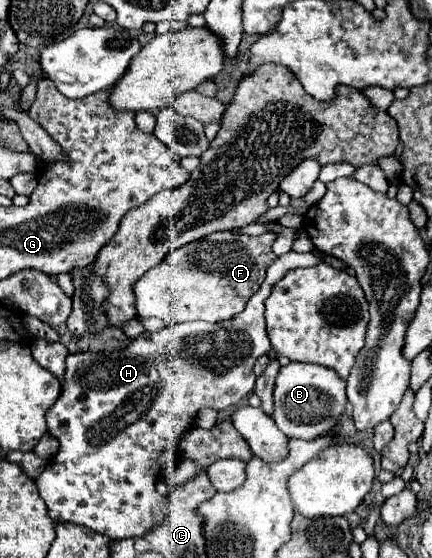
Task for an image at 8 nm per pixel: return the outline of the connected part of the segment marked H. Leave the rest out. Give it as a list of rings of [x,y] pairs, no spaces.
[[[288,252],[284,256],[280,256],[270,268],[267,270],[267,276],[264,280],[264,284],[258,288],[258,292],[248,300],[246,308],[230,318],[230,320],[224,320],[224,322],[216,322],[216,324],[208,324],[208,322],[186,322],[186,324],[172,324],[168,328],[164,328],[162,332],[150,332],[146,336],[140,336],[140,338],[134,338],[132,344],[120,352],[98,352],[98,354],[92,354],[92,352],[82,352],[82,354],[70,354],[66,358],[66,374],[64,374],[64,390],[60,394],[60,398],[56,400],[56,404],[46,412],[46,422],[48,422],[48,432],[60,442],[60,450],[58,454],[50,460],[50,464],[44,468],[44,472],[36,478],[36,486],[38,486],[38,492],[42,496],[42,500],[46,502],[46,508],[48,508],[48,516],[54,520],[54,522],[72,522],[72,524],[80,524],[80,526],[86,526],[86,528],[92,528],[112,540],[124,540],[124,538],[134,538],[134,536],[144,536],[158,520],[162,520],[164,512],[166,512],[166,502],[164,498],[156,492],[154,484],[156,484],[156,478],[160,474],[160,470],[164,468],[164,464],[172,458],[172,454],[178,450],[178,442],[182,438],[182,434],[194,424],[194,418],[196,418],[196,412],[200,408],[218,408],[218,410],[224,410],[228,406],[236,406],[244,396],[248,396],[252,390],[254,390],[254,382],[256,382],[256,376],[252,372],[254,368],[254,362],[258,356],[262,354],[268,354],[272,350],[270,346],[270,340],[268,340],[268,334],[266,334],[266,324],[264,324],[264,300],[270,296],[270,290],[273,289],[274,284],[283,278],[284,274],[290,268],[300,268],[300,266],[312,266],[316,264],[318,258],[314,254],[298,254],[298,252]]]

